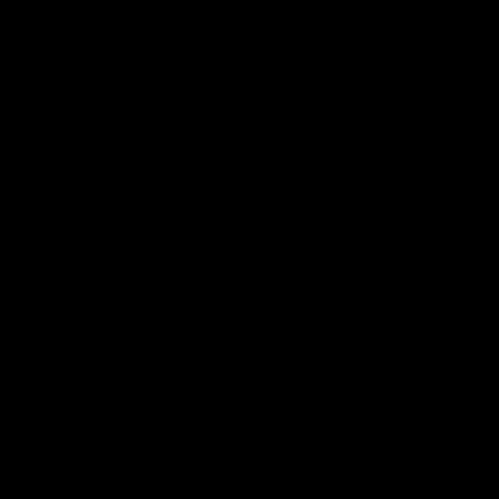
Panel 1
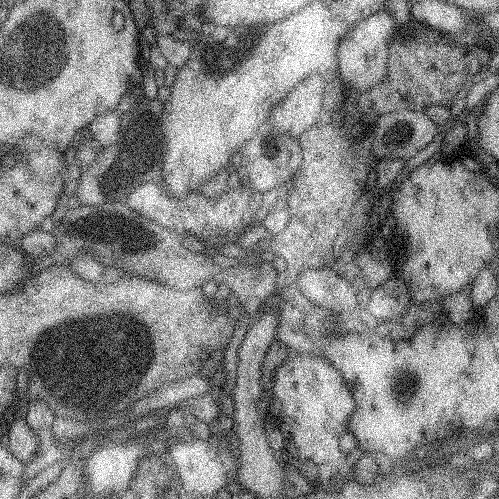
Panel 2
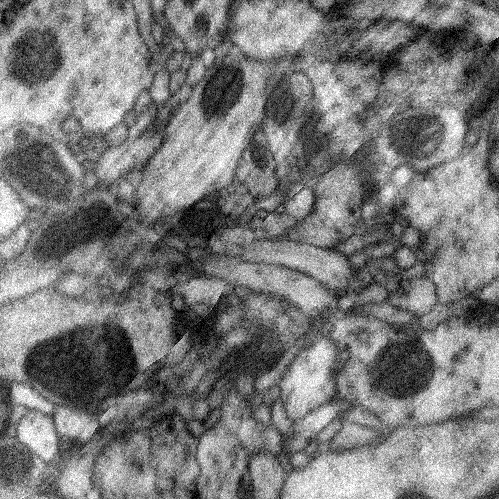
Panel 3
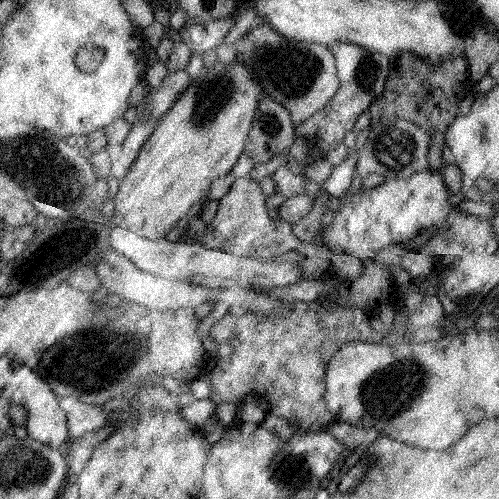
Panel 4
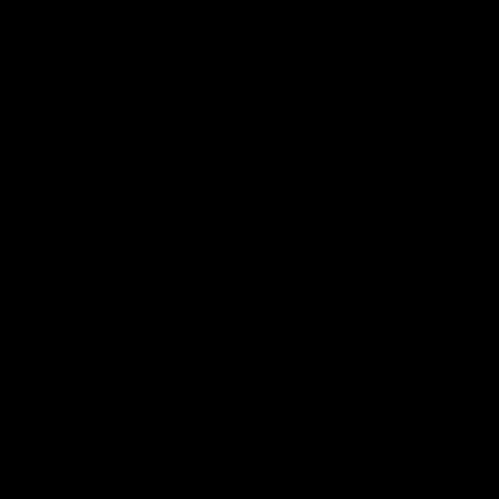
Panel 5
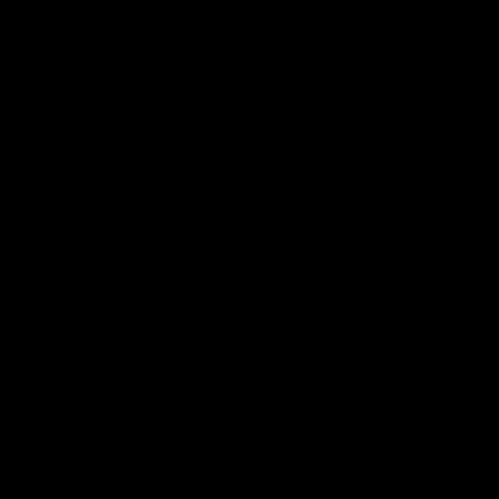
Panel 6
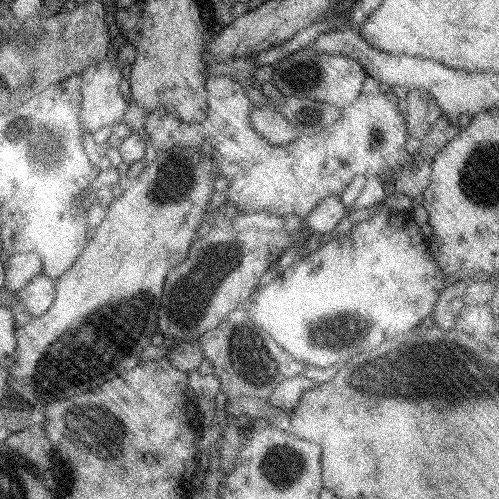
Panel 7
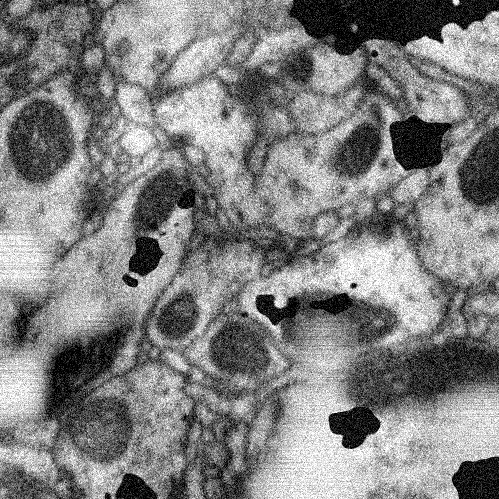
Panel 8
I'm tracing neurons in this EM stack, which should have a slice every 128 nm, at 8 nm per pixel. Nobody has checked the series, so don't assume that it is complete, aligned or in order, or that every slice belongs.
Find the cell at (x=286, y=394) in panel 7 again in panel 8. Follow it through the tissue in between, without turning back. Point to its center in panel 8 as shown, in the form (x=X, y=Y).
(x=258, y=431)

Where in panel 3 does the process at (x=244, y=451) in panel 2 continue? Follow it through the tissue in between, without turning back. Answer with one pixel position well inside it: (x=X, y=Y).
(x=267, y=478)

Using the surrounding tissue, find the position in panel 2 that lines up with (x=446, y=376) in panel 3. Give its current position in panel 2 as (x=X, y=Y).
(x=439, y=388)

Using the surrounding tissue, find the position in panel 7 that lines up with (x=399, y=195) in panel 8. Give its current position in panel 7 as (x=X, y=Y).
(x=404, y=192)

